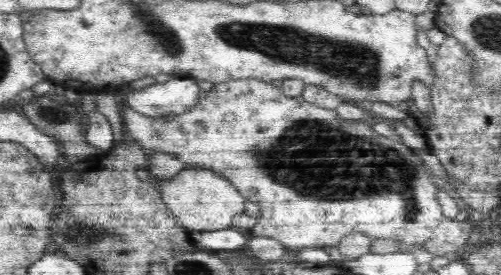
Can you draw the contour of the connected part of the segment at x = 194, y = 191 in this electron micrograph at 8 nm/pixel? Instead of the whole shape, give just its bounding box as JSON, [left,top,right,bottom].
[159,168,245,231]

